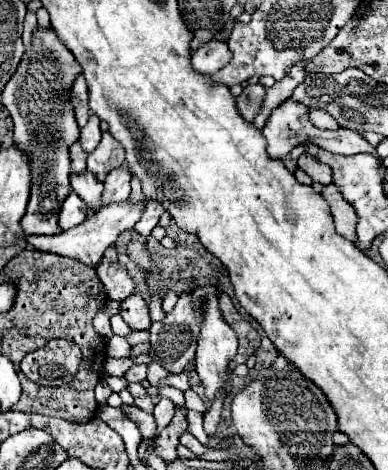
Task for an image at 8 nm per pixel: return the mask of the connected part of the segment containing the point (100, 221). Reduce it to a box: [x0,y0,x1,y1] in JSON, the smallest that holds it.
[26,202,146,266]

